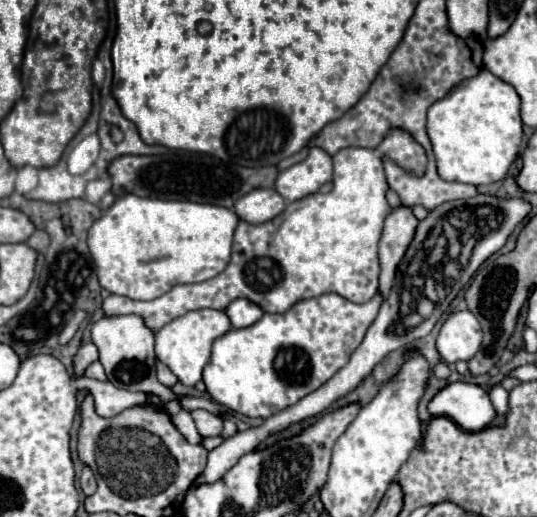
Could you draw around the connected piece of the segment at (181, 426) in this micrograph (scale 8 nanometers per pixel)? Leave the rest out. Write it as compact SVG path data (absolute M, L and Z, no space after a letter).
M180 411L172 417L175 427L191 444L201 444L203 437L198 433L194 420L189 412Z

